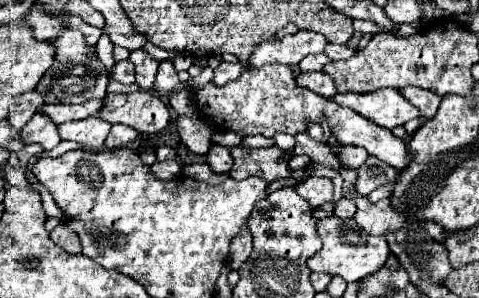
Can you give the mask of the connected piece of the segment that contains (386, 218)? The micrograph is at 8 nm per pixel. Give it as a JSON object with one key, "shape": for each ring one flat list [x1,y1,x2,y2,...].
{"shape":[[344,193,344,197,352,199,358,205,354,219,368,235,384,235,386,231,402,229,408,225,405,215,400,215,392,207,389,197,378,201,378,203,370,203,368,197,362,197,362,195,350,195,350,193,346,195]]}

